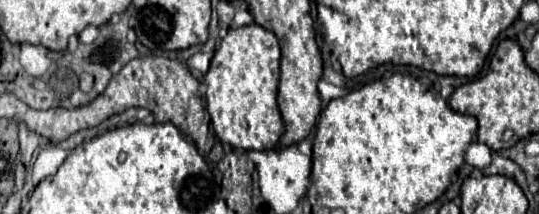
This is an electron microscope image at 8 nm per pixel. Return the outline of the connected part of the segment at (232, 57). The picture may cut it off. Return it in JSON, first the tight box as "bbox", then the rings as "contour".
{"bbox":[204,25,284,151],"contour":[[[260,25],[230,27],[204,77],[206,109],[220,141],[244,151],[274,149],[284,135],[276,93],[280,77],[280,45],[272,31]]]}

